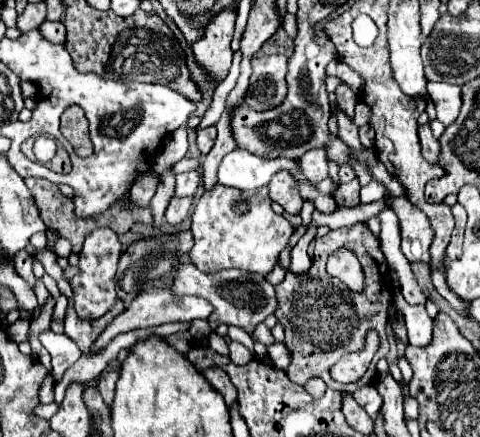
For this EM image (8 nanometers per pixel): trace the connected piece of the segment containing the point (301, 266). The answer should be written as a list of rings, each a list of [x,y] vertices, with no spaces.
[[[309,229],[301,239],[299,243],[293,247],[291,251],[291,265],[289,265],[289,271],[295,273],[295,275],[305,275],[311,267],[311,257],[307,255],[307,247],[309,243],[313,241],[313,235],[315,235],[317,229]]]

